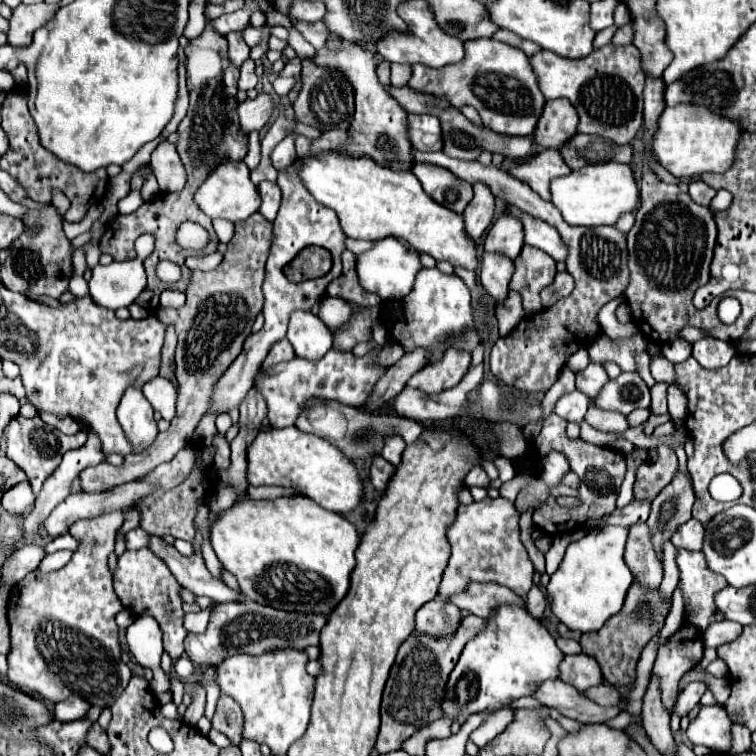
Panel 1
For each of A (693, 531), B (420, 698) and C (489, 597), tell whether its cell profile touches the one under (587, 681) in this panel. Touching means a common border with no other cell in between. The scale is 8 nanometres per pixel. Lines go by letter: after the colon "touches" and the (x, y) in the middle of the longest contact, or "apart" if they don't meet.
A: apart
B: apart
C: apart

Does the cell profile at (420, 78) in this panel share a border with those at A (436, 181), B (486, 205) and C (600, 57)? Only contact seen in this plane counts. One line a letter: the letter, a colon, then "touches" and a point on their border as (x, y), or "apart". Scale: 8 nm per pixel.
A: apart
B: apart
C: touches (537, 79)

